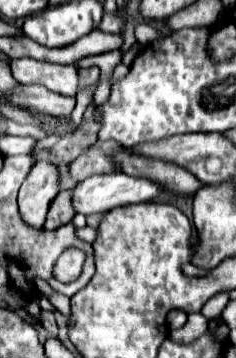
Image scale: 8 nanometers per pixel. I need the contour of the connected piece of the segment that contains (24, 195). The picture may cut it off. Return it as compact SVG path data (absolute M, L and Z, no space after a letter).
M37 160L19 190L19 210L27 224L41 228L49 212L51 200L61 192L59 166Z

